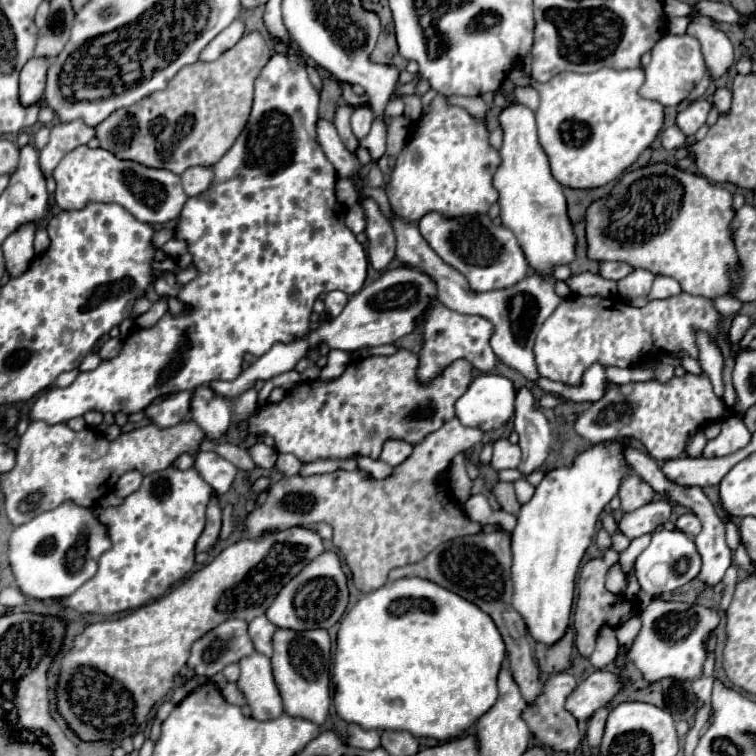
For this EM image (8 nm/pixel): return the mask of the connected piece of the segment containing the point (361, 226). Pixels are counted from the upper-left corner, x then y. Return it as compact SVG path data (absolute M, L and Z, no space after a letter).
M355 203L355 205L349 207L347 217L345 217L345 223L347 223L347 227L349 227L353 233L365 231L365 227L367 227L367 217L365 217L365 211L363 211L363 205L361 205L361 203Z

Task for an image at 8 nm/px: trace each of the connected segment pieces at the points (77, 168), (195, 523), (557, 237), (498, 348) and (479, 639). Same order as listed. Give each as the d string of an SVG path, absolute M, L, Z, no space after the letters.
M89 145L69 151L61 159L61 163L55 167L53 179L57 183L55 203L61 209L81 209L89 201L119 203L133 217L151 225L177 219L179 211L183 209L183 203L189 199L183 191L181 177L175 175L173 171L143 167L141 163L135 163L135 161L115 159L111 151L103 151L101 147L91 149Z
M167 467L163 471L151 473L143 479L139 491L131 493L123 505L99 509L99 519L109 527L109 537L113 547L105 551L99 559L99 569L79 591L65 599L69 607L81 613L103 613L113 615L127 609L137 609L165 595L173 583L187 575L195 563L195 541L205 527L205 507L209 503L213 489L201 479L195 469L179 471Z
M507 105L499 113L499 125L503 129L503 145L493 187L499 191L501 221L515 233L529 265L549 275L555 265L569 265L575 259L575 235L567 217L563 187L551 175L547 153L539 147L535 113L527 105Z
M393 215L391 219L393 231L397 235L397 259L403 265L409 267L417 267L421 271L425 271L435 283L437 283L437 299L447 305L453 311L459 313L467 313L467 315L479 315L485 317L487 321L493 323L493 335L489 339L493 353L509 367L517 369L525 379L529 381L537 381L541 375L535 367L535 355L533 355L533 343L535 343L535 335L539 331L539 327L543 325L543 321L555 311L555 307L559 307L559 303L565 301L565 297L557 295L555 291L555 281L549 277L543 277L539 273L529 275L525 279L521 279L519 283L505 287L505 289L495 289L495 291L487 291L487 293L475 293L469 289L467 279L455 271L451 265L443 263L439 259L439 255L427 245L427 241L421 237L419 229L415 223L407 223L407 219Z
M405 577L393 583L383 585L381 589L363 595L355 607L343 617L339 633L337 633L337 651L335 651L335 667L333 667L333 683L335 683L335 709L341 719L349 723L357 723L363 729L393 729L393 731L409 731L415 737L433 737L437 741L449 741L459 737L467 727L471 727L495 701L497 701L497 673L501 661L505 657L505 643L493 623L493 619L479 611L473 603L455 595L453 591L443 591L437 583L419 577Z

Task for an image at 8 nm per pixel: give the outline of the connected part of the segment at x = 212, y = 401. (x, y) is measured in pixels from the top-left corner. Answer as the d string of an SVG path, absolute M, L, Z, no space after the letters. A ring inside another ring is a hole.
M207 385L193 389L191 419L205 431L207 437L221 437L231 423L231 409L225 399L219 399Z

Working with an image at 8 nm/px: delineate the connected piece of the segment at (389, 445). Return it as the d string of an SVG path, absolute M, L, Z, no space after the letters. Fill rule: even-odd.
M389 439L385 445L383 445L383 451L381 451L381 461L389 463L391 467L403 463L409 455L411 455L413 447L411 443L403 443L403 439Z

